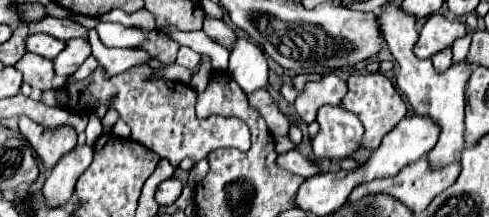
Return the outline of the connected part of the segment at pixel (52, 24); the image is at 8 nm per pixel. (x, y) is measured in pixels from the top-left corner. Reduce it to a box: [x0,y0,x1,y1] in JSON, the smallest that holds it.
[27,18,89,40]

